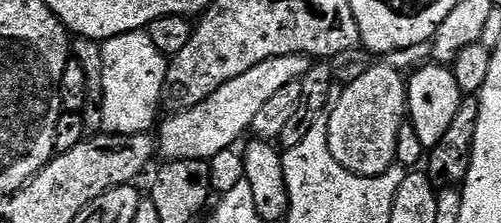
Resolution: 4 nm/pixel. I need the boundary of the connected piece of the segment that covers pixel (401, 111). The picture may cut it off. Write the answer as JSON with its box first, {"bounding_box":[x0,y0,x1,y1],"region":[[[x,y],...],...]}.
{"bounding_box":[326,65,408,177],"region":[[[374,65],[371,69],[364,70],[339,97],[337,94],[328,113],[326,130],[328,131],[328,147],[332,151],[336,163],[340,163],[340,167],[344,167],[349,173],[355,173],[361,177],[379,177],[395,168],[398,159],[398,140],[408,121],[407,84],[407,78],[401,77],[392,66]]]}

